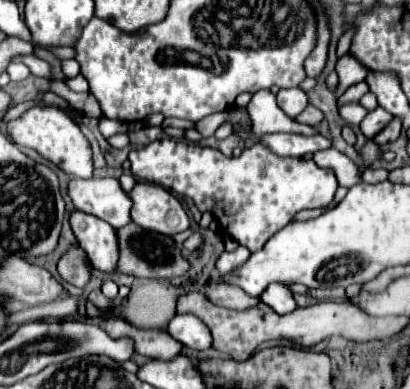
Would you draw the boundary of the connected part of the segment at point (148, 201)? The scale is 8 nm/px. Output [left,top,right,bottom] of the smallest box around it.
[129,184,189,236]

